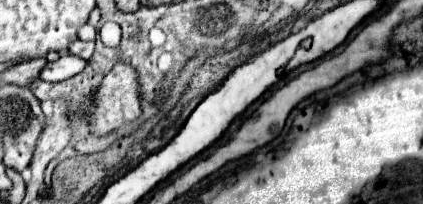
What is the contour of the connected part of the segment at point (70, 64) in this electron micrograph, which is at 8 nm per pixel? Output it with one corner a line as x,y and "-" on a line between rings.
67,53
67,55
61,55
57,61
47,63
45,69
41,71
41,79
45,79
45,81
63,81
63,79
69,79
69,77
81,73
85,69
85,65
87,65
85,59

